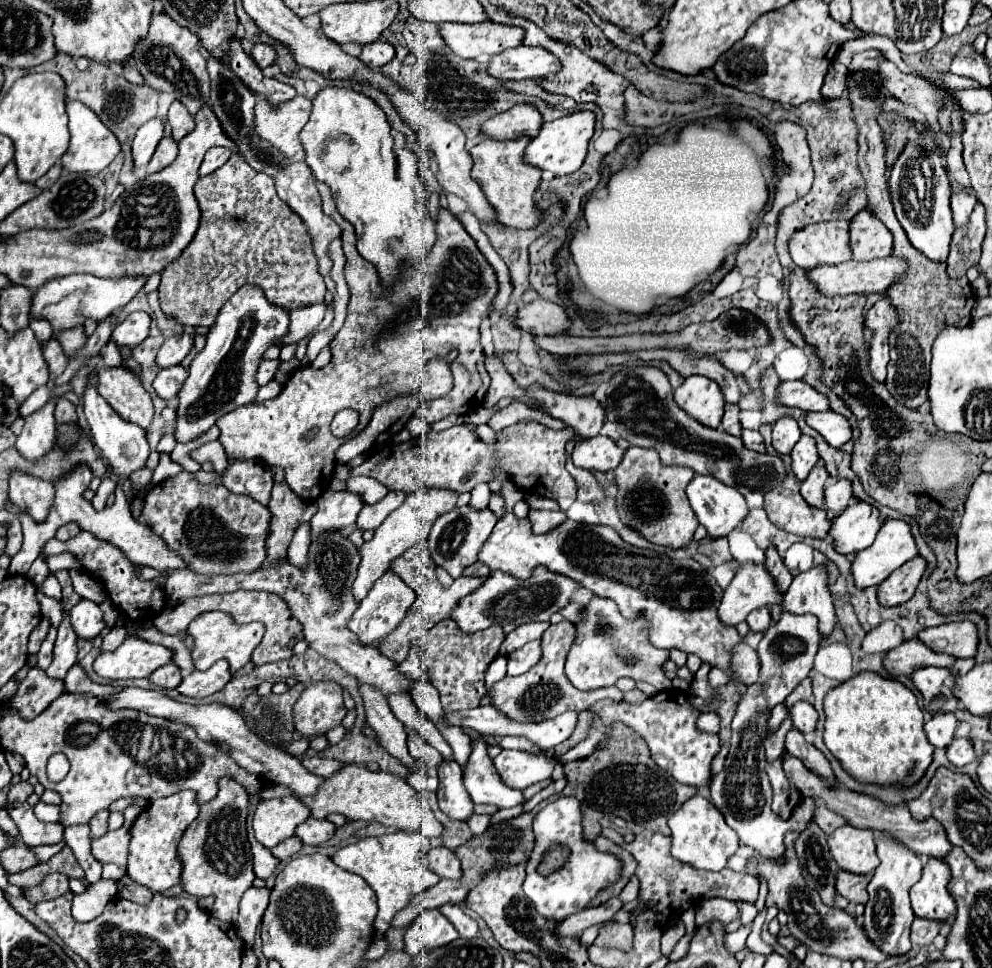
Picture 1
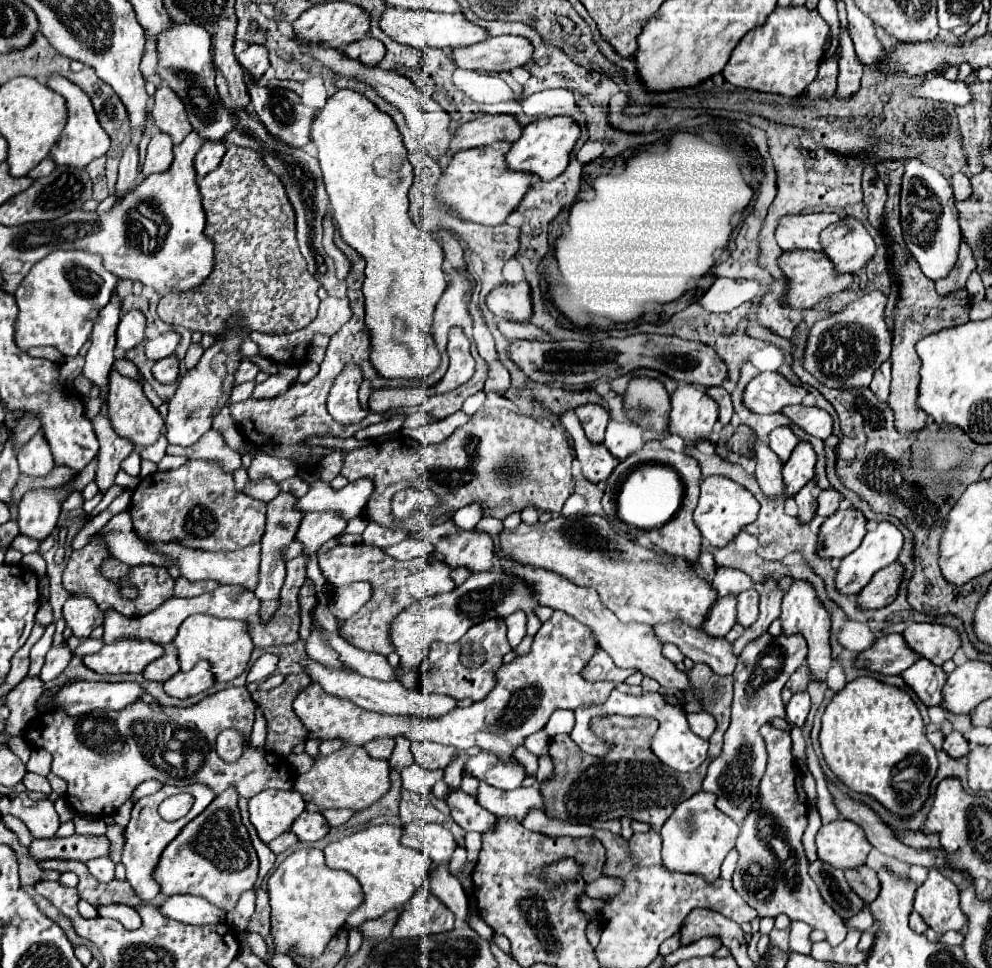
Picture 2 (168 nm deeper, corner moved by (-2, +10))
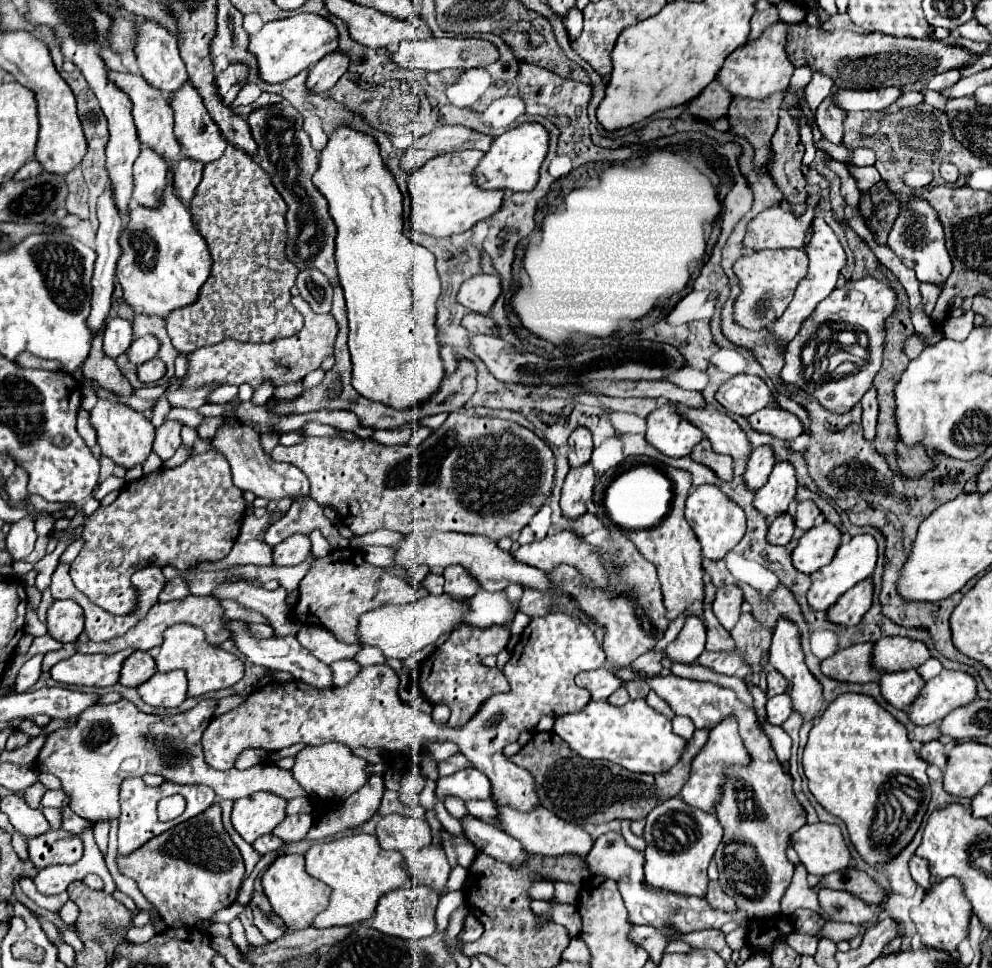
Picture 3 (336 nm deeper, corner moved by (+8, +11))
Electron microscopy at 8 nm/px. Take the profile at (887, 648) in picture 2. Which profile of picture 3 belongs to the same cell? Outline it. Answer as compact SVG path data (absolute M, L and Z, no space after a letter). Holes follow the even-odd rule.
M872 642L854 644L850 648L838 650L832 658L822 660L822 672L834 680L846 682L872 682L882 676L882 672L872 664Z

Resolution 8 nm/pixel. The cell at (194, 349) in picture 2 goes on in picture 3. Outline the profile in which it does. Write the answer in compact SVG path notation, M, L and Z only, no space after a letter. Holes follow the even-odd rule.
M102 332L94 336L92 350L84 362L84 376L88 380L94 380L100 388L106 388L114 392L116 396L128 396L134 394L128 378L118 370L116 362L104 354L102 350Z

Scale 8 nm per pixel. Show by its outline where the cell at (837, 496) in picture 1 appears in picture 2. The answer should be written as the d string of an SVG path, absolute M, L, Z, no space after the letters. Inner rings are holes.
M826 489L818 495L818 509L816 509L816 515L820 517L830 517L832 513L836 513L838 509L838 503L840 503L840 495L836 489Z

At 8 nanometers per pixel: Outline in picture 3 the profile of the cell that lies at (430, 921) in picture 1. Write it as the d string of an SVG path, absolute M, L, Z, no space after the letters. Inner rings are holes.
M416 884L414 888L392 890L390 894L384 894L380 898L374 918L372 918L372 926L376 930L380 930L382 934L408 938L408 940L420 940L420 938L432 936L436 932L436 918L434 918L436 906L438 906L438 898L426 886Z

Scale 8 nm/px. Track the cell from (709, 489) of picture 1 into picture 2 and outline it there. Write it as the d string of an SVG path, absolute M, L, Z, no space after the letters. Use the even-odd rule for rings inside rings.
M714 475L714 477L708 477L702 481L698 507L694 511L694 523L698 525L702 537L712 547L726 547L744 527L748 527L750 523L756 521L758 509L760 509L760 503L756 501L756 497L750 491L746 491L744 487L740 487L738 483L734 483L726 477Z

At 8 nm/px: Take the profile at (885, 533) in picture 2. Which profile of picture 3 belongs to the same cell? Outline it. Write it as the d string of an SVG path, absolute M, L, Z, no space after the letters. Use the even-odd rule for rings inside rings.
M872 534L854 536L850 542L846 542L838 548L836 556L832 558L832 562L828 566L824 566L816 574L812 574L812 586L808 590L808 604L814 610L830 608L846 590L850 590L854 584L858 584L860 580L868 578L874 572L876 560L878 560L878 542L874 540L874 536Z

